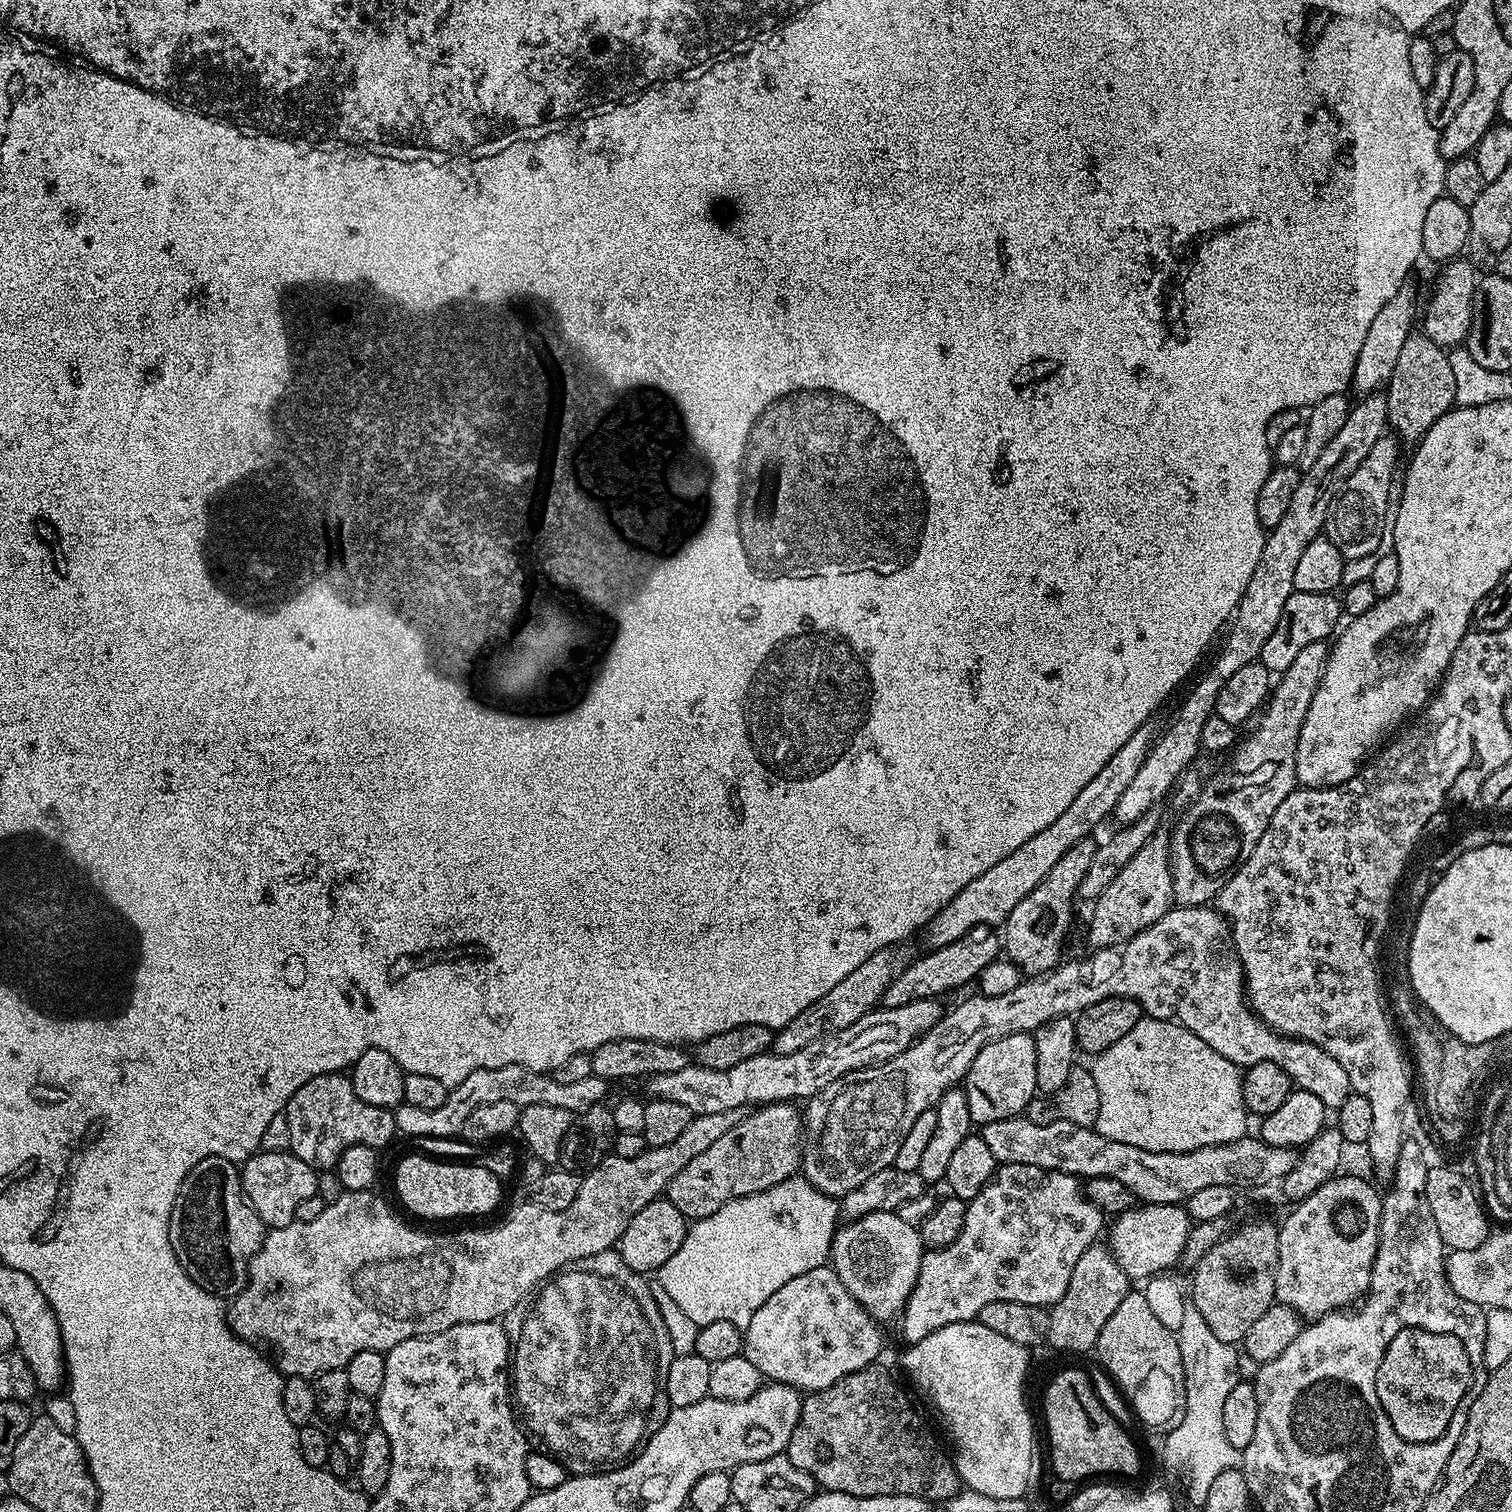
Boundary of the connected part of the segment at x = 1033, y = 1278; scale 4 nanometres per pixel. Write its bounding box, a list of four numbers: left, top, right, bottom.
[898,1165,1106,1345]

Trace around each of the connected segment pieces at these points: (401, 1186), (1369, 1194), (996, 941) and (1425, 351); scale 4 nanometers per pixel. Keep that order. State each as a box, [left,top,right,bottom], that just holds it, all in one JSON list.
[[396,1154,502,1220],[1276,1174,1382,1322],[883,924,1002,1007],[1386,330,1456,442]]

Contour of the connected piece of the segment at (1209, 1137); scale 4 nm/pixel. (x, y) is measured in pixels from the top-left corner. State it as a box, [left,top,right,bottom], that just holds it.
[1090,1018,1250,1152]

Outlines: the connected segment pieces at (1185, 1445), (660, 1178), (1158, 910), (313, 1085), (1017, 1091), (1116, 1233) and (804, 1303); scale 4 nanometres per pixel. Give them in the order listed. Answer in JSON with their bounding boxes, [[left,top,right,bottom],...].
[[1164,1303,1242,1486],[227,1108,746,1378],[1088,830,1173,949],[282,1072,397,1170],[962,1032,1037,1126],[1106,1204,1194,1281],[742,1266,884,1394]]

